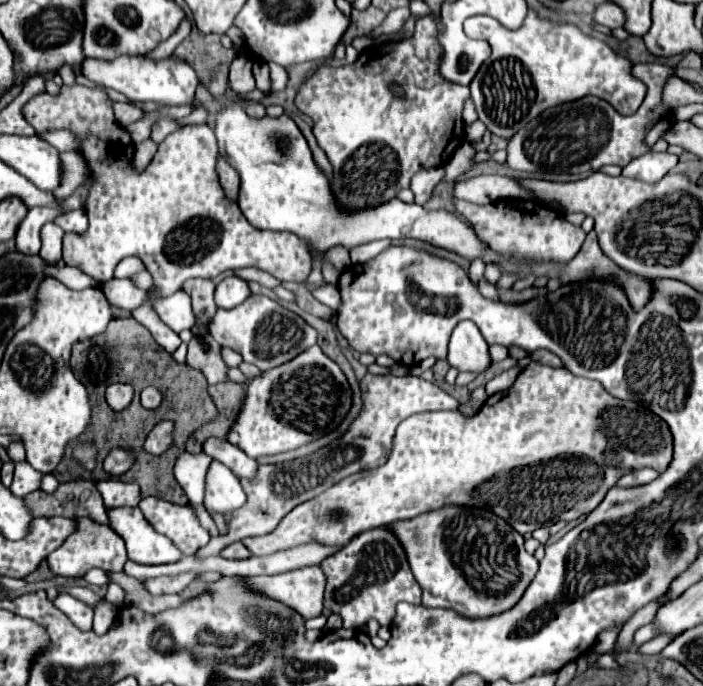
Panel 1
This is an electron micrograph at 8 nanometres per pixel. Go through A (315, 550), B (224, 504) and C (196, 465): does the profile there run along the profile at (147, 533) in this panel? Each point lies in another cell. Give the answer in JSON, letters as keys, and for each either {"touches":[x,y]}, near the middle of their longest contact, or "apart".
{"A":{"touches":[155,564]},"B":"apart","C":"apart"}

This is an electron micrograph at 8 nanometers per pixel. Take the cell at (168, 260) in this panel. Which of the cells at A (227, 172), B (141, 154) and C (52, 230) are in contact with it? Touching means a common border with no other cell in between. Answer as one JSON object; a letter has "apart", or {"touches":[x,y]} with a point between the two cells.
{"A":{"touches":[219,181]},"B":{"touches":[146,165]},"C":{"touches":[61,246]}}

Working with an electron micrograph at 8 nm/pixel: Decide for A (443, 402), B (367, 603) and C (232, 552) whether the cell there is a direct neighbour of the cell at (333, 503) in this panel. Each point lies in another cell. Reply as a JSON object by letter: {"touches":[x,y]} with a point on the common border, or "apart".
{"A":{"touches":[296,507]},"B":{"touches":[362,533]},"C":{"touches":[245,547]}}

